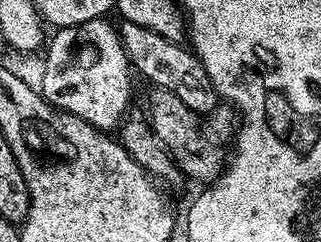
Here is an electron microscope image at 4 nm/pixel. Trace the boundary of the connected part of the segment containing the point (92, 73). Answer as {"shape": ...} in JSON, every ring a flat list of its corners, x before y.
{"shape":[[104,18,96,19,95,21,87,21,79,27,58,28,53,33,54,37,47,49,47,55,43,65,43,73,41,75,41,83,39,82,39,90,41,94,50,104,52,104,53,107,57,107,61,111,71,112,73,115,79,116,81,120,87,121,92,125,92,127,99,128,103,132,114,130,120,126,120,123,124,120,125,116,123,115,126,113,131,99,131,77,129,75,129,73,131,74,131,64,129,57,124,50,124,46,116,26,114,24,111,25,109,22,110,20]]}

